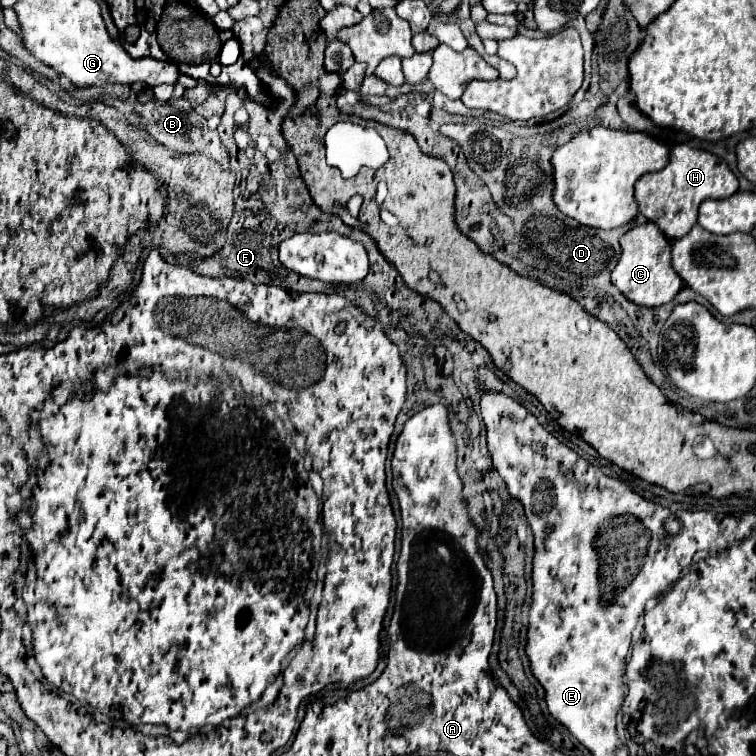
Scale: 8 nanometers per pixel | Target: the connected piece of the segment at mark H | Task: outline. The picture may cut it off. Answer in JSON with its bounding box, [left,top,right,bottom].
[635,143,739,239]

